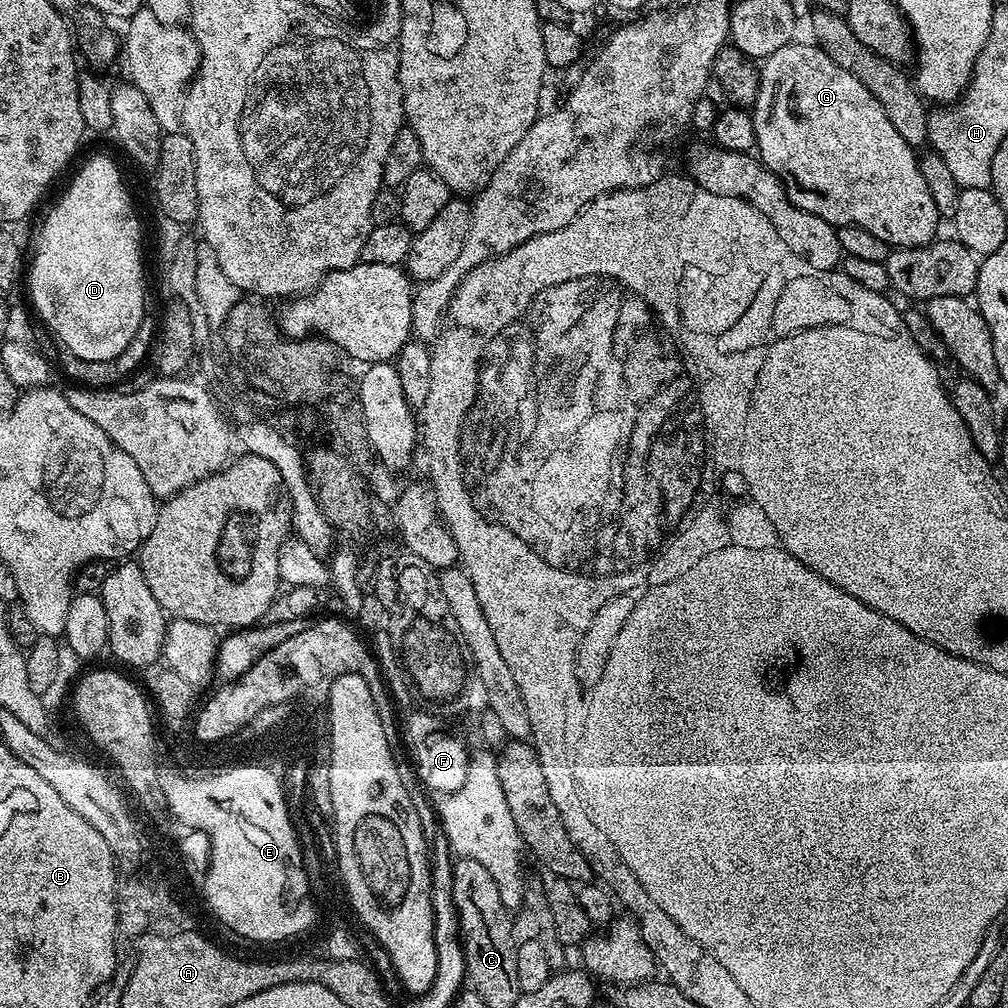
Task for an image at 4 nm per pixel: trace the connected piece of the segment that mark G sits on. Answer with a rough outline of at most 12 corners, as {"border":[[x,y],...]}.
{"border":[[815,43],[763,57],[760,163],[794,206],[937,239],[917,153]]}

